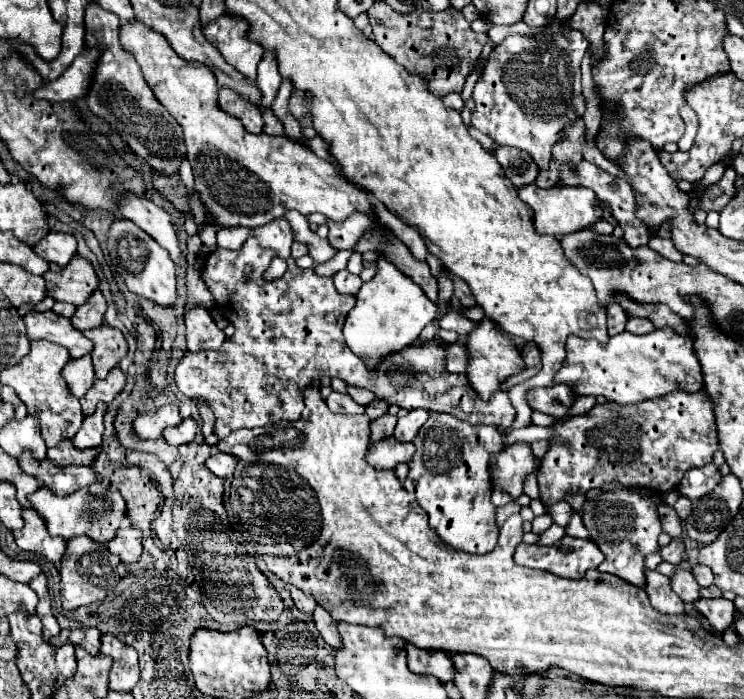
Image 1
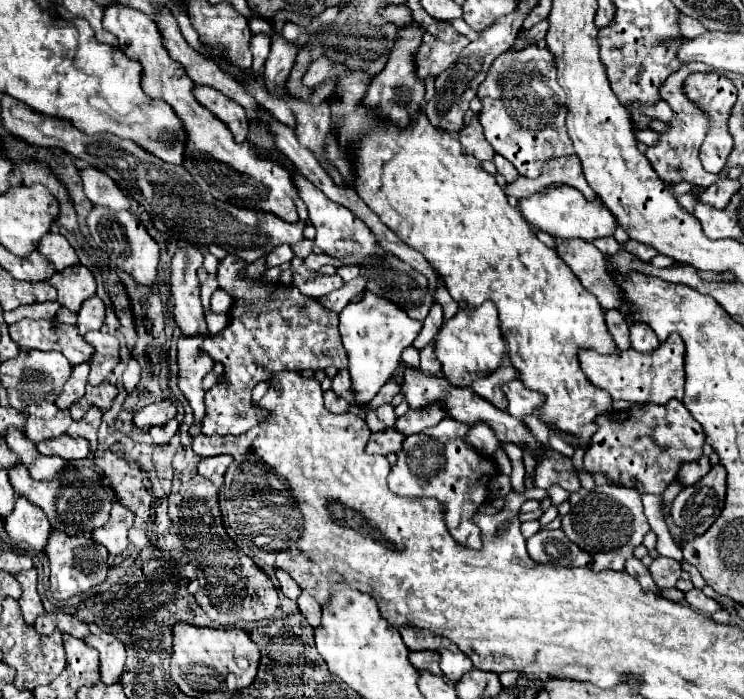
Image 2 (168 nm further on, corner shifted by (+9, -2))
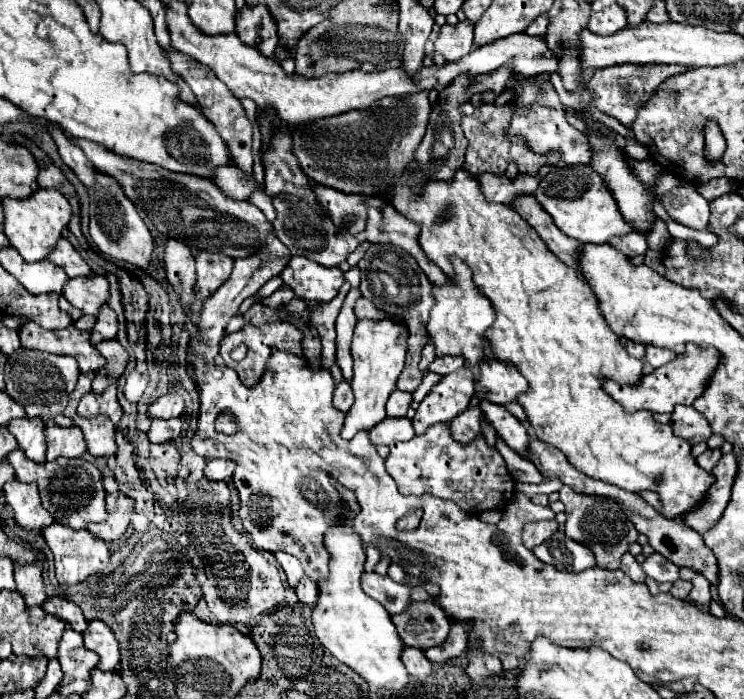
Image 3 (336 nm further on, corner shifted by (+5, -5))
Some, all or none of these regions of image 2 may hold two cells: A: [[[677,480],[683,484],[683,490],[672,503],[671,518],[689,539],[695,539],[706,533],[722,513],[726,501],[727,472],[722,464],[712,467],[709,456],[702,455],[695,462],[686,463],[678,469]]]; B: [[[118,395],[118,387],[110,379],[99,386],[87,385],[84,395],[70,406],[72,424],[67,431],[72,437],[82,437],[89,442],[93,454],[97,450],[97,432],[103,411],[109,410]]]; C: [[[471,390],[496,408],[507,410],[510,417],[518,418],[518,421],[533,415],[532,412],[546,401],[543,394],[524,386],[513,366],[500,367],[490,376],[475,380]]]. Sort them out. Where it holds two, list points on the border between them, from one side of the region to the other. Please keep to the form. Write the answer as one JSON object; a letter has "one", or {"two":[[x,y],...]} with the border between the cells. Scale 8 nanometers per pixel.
{"A":{"two":[[712,468],[691,485],[683,487]]},"B":{"two":[[103,410],[92,405],[81,418],[73,421]]},"C":{"two":[[518,379],[514,378],[508,381],[501,388],[506,399],[507,409]]}}

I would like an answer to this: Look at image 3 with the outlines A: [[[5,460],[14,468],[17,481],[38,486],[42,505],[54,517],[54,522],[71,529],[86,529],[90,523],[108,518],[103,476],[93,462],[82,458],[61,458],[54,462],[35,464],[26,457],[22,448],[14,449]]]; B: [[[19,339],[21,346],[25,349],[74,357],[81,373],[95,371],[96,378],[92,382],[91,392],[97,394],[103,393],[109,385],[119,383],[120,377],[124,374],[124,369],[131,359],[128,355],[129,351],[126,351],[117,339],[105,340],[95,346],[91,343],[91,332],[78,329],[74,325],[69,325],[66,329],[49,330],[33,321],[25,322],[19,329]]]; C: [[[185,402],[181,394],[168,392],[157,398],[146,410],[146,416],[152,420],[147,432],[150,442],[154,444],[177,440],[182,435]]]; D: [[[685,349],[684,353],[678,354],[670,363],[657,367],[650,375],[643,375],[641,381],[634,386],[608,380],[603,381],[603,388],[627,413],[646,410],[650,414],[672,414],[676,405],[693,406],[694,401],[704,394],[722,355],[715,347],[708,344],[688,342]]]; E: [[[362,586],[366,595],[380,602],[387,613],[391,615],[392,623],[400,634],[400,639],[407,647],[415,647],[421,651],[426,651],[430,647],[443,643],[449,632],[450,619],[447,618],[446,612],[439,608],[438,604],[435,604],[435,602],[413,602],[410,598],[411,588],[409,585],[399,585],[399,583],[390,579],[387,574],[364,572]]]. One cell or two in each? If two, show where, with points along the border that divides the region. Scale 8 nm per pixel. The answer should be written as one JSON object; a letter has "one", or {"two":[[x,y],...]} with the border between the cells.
{"A":"one","B":{"two":[[96,346],[105,359],[105,363],[96,372]]},"C":{"two":[[181,418],[163,419],[155,417],[152,419]]},"D":"one","E":{"two":[[413,603],[404,611],[391,616]]}}

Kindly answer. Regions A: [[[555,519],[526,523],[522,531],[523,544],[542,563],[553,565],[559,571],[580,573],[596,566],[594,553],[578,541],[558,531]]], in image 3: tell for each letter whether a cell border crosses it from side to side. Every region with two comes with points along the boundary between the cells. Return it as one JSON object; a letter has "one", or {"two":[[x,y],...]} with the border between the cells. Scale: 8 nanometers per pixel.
{"A":{"two":[[557,532],[554,532],[533,550]]}}

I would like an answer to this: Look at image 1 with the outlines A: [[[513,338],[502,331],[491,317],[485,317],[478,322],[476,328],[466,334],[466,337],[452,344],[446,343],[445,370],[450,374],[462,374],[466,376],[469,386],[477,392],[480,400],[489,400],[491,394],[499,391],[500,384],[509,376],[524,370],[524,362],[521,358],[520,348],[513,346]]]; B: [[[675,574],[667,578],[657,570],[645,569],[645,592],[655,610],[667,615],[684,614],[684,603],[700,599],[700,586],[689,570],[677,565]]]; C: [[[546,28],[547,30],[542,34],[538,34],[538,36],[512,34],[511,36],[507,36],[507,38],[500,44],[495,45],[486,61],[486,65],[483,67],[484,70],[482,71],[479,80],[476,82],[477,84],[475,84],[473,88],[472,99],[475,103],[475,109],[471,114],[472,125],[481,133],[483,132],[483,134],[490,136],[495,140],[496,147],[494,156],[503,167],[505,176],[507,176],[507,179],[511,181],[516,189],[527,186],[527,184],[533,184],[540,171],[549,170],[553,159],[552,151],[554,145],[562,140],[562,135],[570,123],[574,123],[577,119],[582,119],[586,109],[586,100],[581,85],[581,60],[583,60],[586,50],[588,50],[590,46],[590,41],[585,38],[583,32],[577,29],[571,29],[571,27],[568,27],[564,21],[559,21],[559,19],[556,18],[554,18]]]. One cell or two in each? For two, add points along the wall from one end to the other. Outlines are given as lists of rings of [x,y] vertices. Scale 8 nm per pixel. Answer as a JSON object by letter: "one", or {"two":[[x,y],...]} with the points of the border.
{"A":{"two":[[462,342],[466,349],[464,372]]},"B":{"two":[[670,579],[671,590],[684,602]]},"C":{"two":[[496,146],[510,145],[525,151],[540,170]]}}

